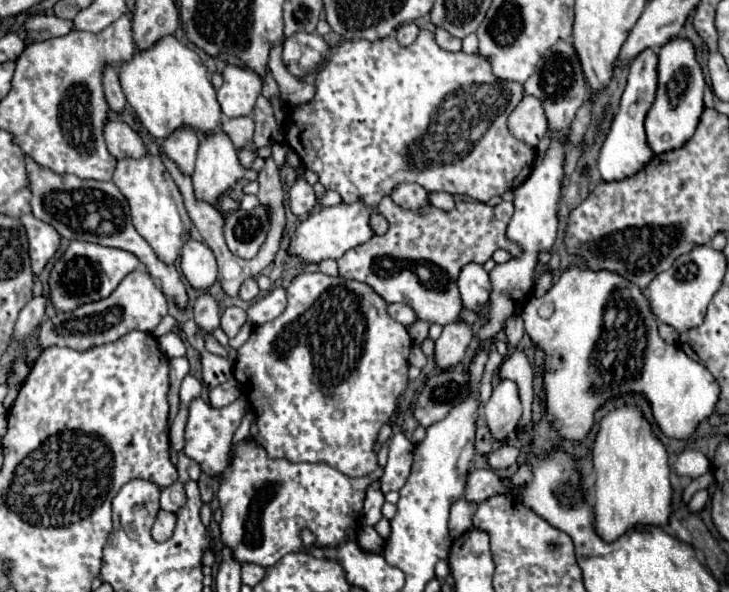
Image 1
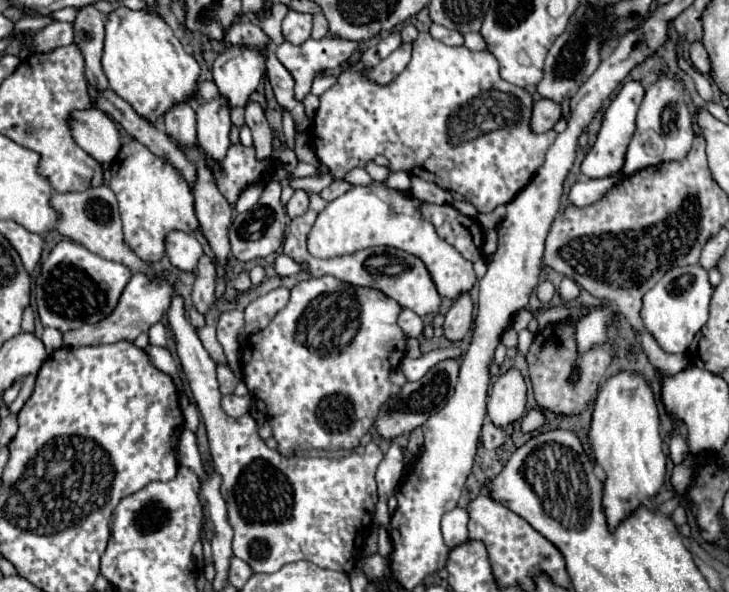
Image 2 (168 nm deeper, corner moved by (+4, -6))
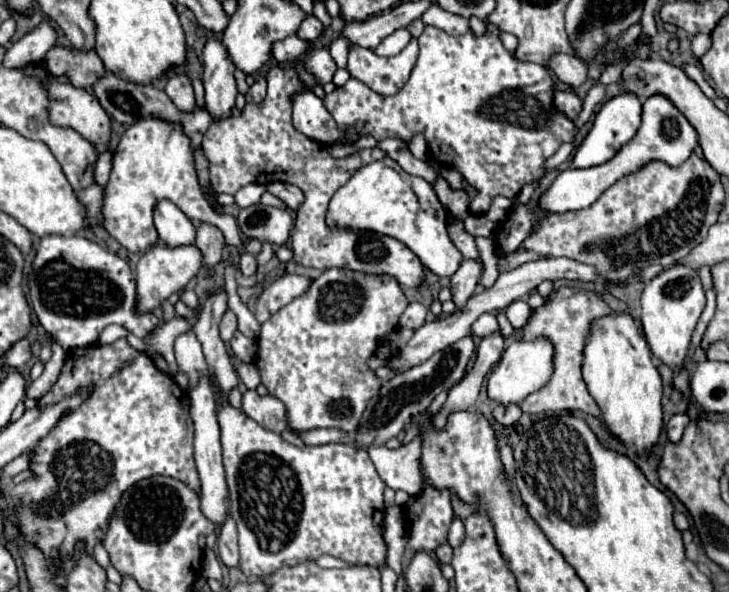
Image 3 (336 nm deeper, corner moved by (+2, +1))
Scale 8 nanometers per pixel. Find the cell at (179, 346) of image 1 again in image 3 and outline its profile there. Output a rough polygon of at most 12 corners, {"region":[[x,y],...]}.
{"region":[[43,236],[29,300],[63,350],[119,324],[139,338],[127,262],[83,236]]}

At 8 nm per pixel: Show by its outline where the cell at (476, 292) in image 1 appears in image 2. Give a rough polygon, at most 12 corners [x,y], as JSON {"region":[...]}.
{"region":[[381,183],[319,213],[319,259],[375,245],[427,265],[441,297],[477,283],[473,263],[421,219],[421,201]]}

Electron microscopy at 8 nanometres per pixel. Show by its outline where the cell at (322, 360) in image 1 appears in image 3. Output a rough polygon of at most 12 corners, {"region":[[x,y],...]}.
{"region":[[329,268],[261,326],[287,424],[357,430],[367,366],[409,302]]}

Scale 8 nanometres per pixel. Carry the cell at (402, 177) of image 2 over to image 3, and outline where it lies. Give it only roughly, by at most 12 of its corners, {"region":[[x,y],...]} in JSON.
{"region":[[423,134],[411,138],[411,152],[417,158],[427,156],[427,140]]}

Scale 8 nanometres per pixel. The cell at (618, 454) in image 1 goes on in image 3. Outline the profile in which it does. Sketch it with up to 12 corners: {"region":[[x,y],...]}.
{"region":[[629,312],[591,322],[583,380],[611,434],[647,454],[661,376]]}

